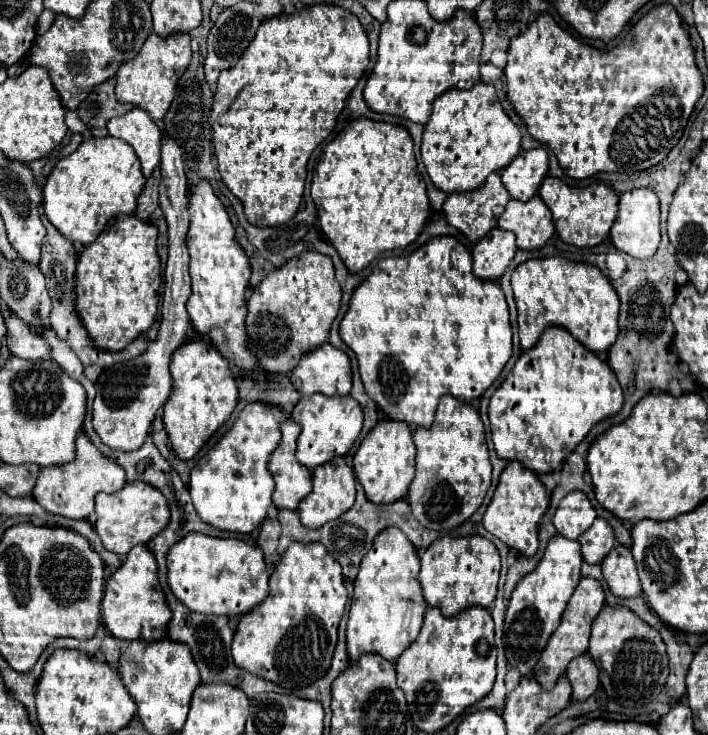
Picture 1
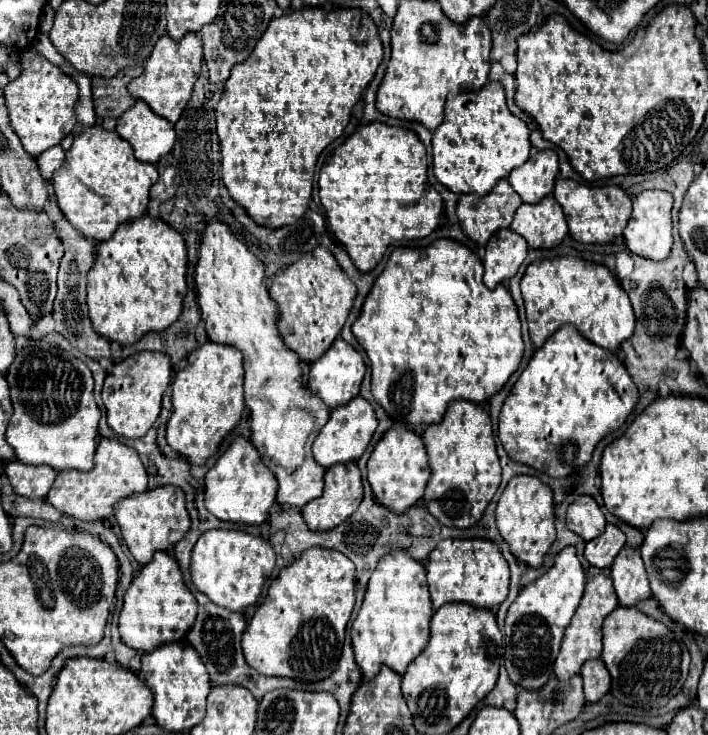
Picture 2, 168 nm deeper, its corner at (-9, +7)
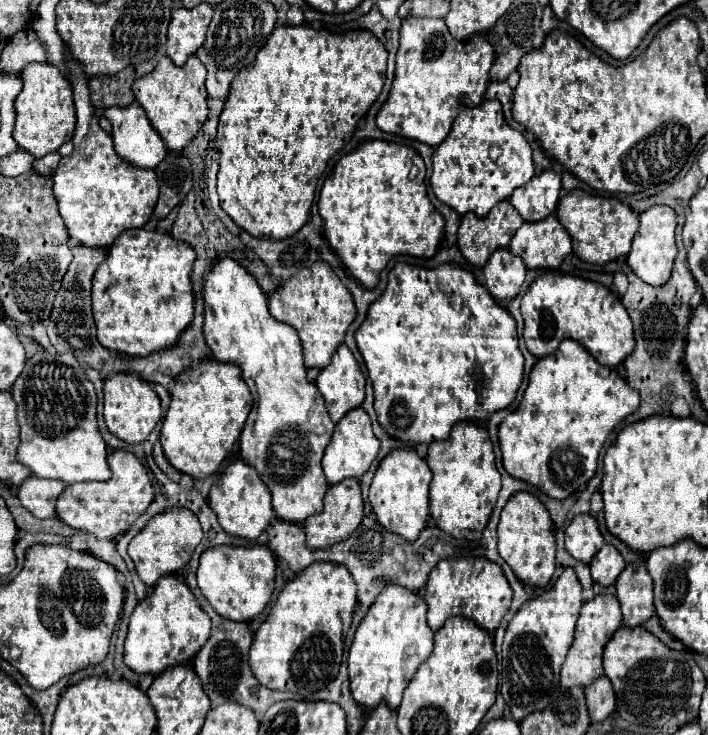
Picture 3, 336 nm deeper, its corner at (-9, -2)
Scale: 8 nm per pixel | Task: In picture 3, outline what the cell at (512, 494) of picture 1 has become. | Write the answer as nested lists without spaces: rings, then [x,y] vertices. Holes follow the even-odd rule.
[[[518,492],[504,506],[498,524],[498,552],[522,584],[540,586],[540,588],[548,586],[556,568],[554,566],[554,554],[556,554],[554,524],[544,504],[538,502],[532,494]]]

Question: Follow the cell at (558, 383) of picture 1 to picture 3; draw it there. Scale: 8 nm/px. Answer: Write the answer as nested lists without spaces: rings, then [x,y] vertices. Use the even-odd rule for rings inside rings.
[[[562,340],[556,352],[534,364],[522,404],[500,424],[504,468],[512,478],[540,486],[554,500],[564,500],[592,480],[604,440],[638,404],[638,392],[616,370],[598,364],[578,342]]]

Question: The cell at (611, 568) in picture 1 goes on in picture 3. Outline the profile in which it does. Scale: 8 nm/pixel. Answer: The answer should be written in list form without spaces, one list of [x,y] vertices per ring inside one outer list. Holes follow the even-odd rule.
[[[628,564],[616,580],[616,598],[622,606],[626,626],[642,626],[644,620],[654,616],[652,580],[644,566]]]

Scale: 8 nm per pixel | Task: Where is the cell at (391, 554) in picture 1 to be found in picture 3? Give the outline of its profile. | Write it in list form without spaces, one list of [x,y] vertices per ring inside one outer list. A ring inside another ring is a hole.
[[[386,586],[360,622],[350,646],[348,676],[356,704],[366,710],[374,710],[384,702],[388,708],[396,710],[400,706],[402,692],[418,666],[432,654],[432,644],[434,632],[426,622],[424,598],[402,586]]]

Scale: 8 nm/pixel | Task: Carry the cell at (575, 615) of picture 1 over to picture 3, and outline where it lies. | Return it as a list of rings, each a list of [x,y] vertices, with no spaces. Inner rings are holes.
[[[598,594],[590,602],[584,602],[584,606],[580,610],[580,616],[578,616],[578,622],[576,622],[574,642],[568,650],[568,656],[566,656],[564,664],[562,664],[560,684],[564,688],[574,688],[574,686],[586,688],[598,676],[604,674],[602,652],[604,652],[604,646],[608,644],[608,640],[612,638],[612,634],[618,630],[618,626],[622,626],[622,612],[620,612],[620,604],[618,604],[616,596]]]

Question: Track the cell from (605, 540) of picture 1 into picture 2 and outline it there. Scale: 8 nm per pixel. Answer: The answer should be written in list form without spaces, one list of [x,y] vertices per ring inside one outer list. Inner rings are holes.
[[[608,523],[602,535],[598,535],[596,539],[586,543],[584,557],[588,559],[590,565],[594,565],[598,569],[610,567],[614,557],[618,555],[618,551],[624,547],[624,543],[626,543],[626,535],[616,525]]]

